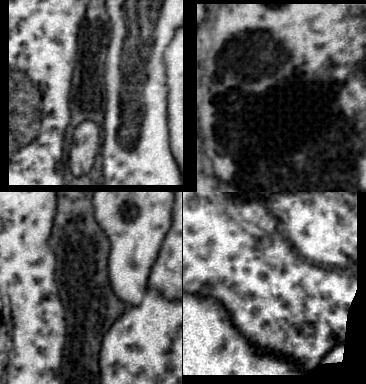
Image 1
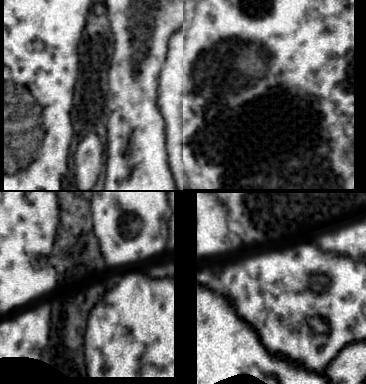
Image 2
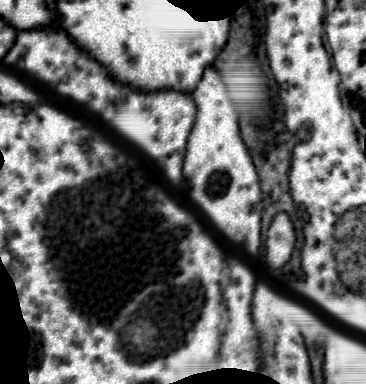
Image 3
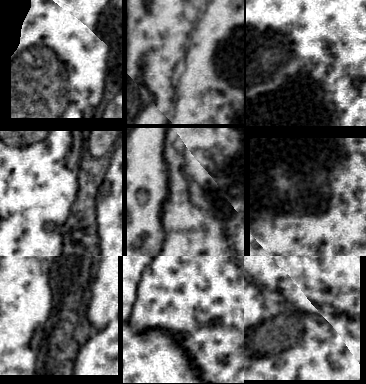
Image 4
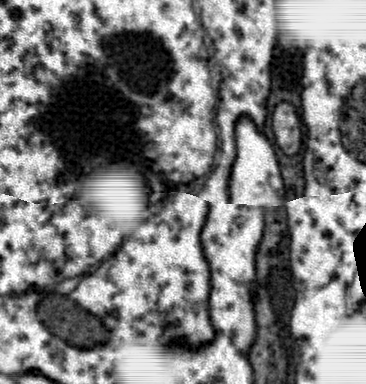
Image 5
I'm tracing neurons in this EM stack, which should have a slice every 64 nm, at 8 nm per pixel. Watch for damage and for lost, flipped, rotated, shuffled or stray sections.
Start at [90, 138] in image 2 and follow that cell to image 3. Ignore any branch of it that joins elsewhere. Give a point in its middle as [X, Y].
[280, 241]

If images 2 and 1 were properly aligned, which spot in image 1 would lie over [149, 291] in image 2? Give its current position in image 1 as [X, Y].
[166, 319]

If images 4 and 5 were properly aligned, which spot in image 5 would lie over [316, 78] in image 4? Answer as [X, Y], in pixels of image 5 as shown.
[72, 68]

